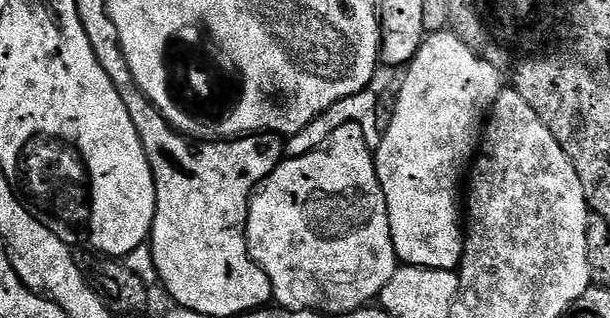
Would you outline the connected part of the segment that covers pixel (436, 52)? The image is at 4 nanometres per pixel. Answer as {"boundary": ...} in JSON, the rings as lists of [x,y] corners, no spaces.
{"boundary":[[[452,31],[432,32],[423,39],[420,50],[410,61],[405,69],[406,77],[402,80],[402,89],[398,92],[398,101],[394,104],[394,117],[390,124],[385,125],[382,133],[380,146],[374,152],[374,165],[376,174],[380,178],[380,186],[384,190],[384,198],[388,202],[388,218],[390,219],[390,229],[392,230],[392,242],[398,255],[399,261],[403,265],[411,264],[421,268],[449,268],[457,269],[462,263],[462,246],[464,243],[464,224],[460,219],[460,192],[458,196],[458,187],[463,187],[464,177],[468,169],[473,165],[475,155],[480,147],[480,141],[484,131],[484,125],[490,115],[491,108],[498,100],[498,96],[504,91],[504,72],[489,65],[483,57],[478,57],[461,41],[459,37],[454,36]]]}

